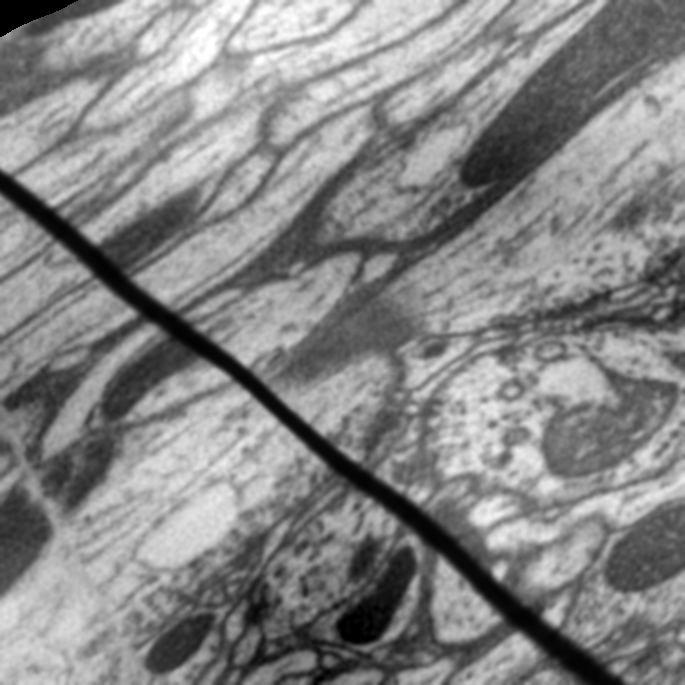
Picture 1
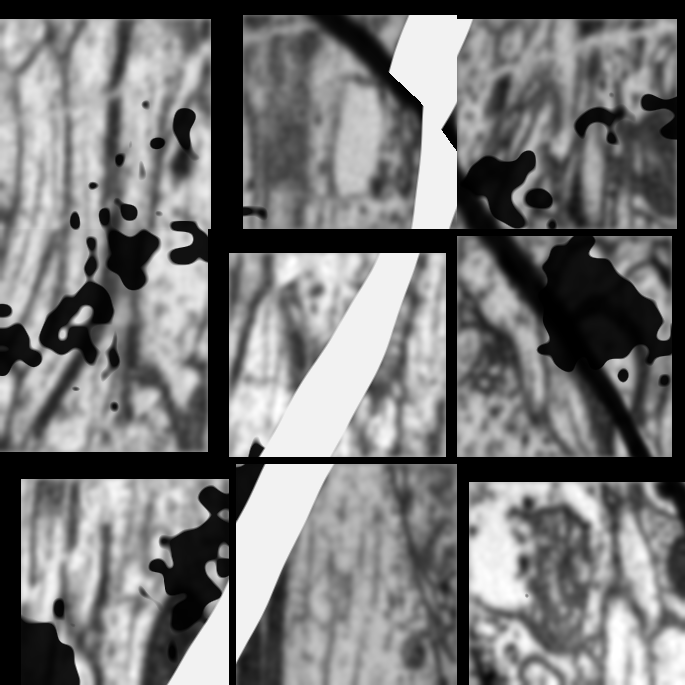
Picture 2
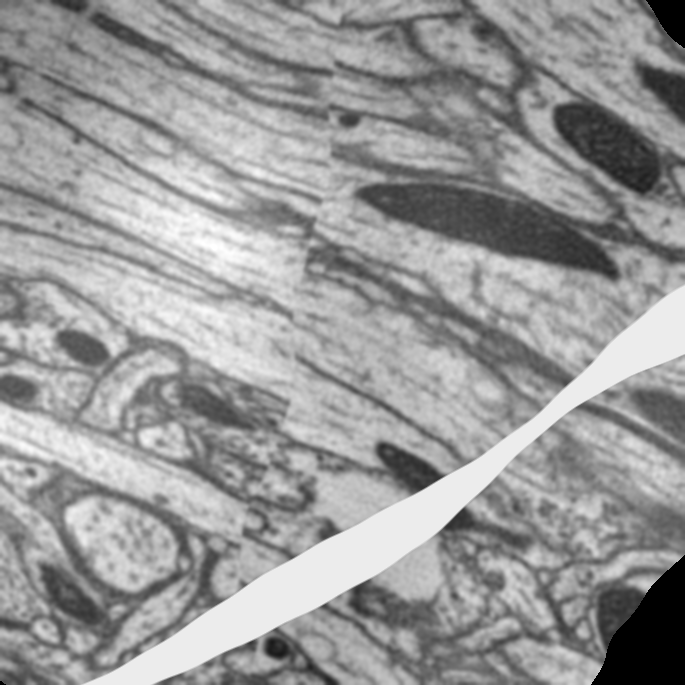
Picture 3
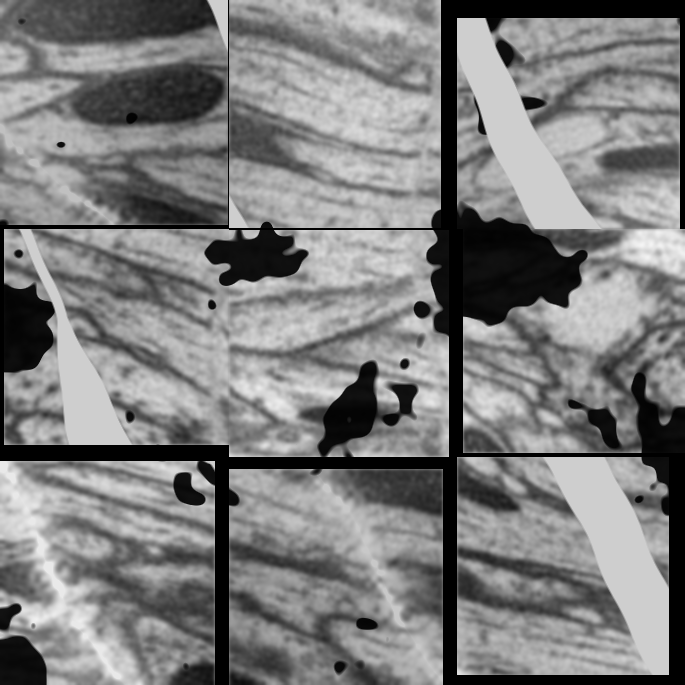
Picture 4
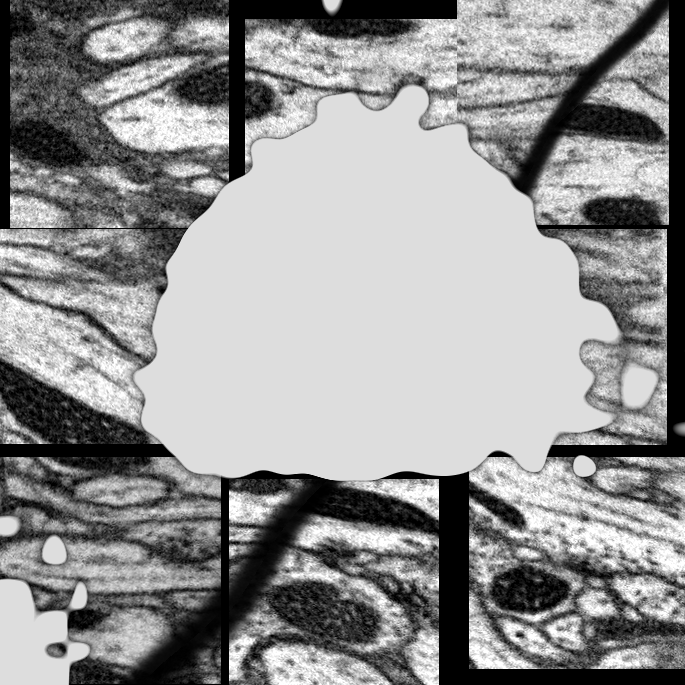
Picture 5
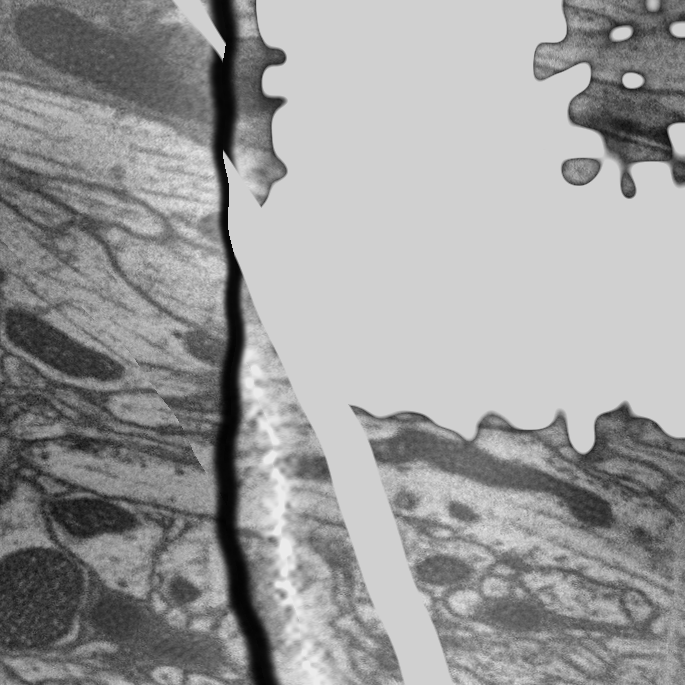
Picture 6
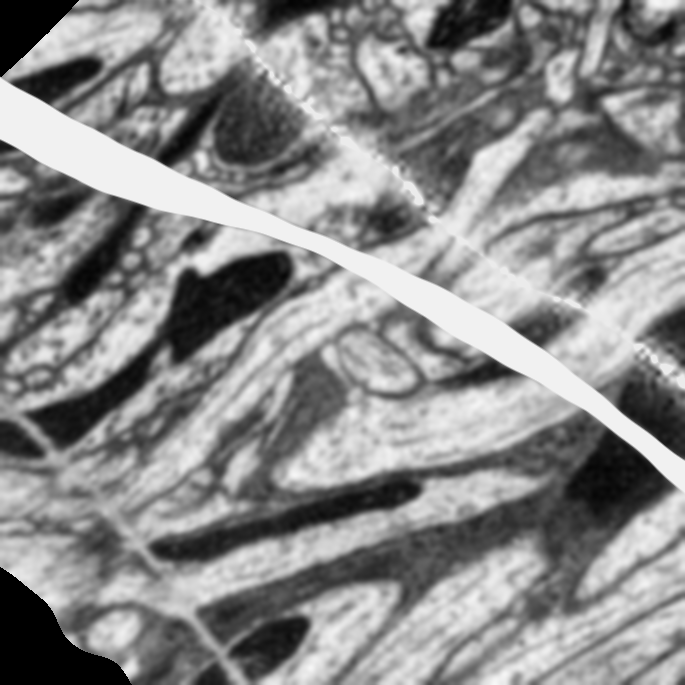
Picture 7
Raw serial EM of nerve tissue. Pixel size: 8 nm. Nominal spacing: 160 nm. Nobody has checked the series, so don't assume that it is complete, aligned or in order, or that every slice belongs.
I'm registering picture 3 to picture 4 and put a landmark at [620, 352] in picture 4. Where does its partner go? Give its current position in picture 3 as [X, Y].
[321, 507]

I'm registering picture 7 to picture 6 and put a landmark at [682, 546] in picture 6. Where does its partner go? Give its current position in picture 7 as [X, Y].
[46, 444]

